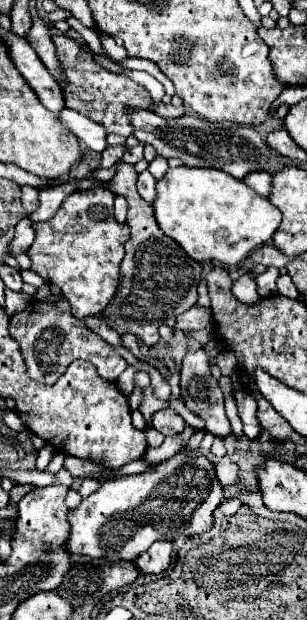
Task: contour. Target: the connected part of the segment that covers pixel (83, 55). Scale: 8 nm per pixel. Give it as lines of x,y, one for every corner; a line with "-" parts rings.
65,34
53,36
53,42
57,46
57,56
65,70
65,82
67,82
63,88
65,104
69,108
81,112
83,116
89,116
97,124
101,124
107,130
109,146
125,144
127,136
131,136
127,106
129,108
149,108
149,102
151,102
149,92
143,86
139,86
137,82
133,82
121,74
113,74
113,72
105,70
103,66
99,66
91,58
89,48
85,48
81,42
77,42

